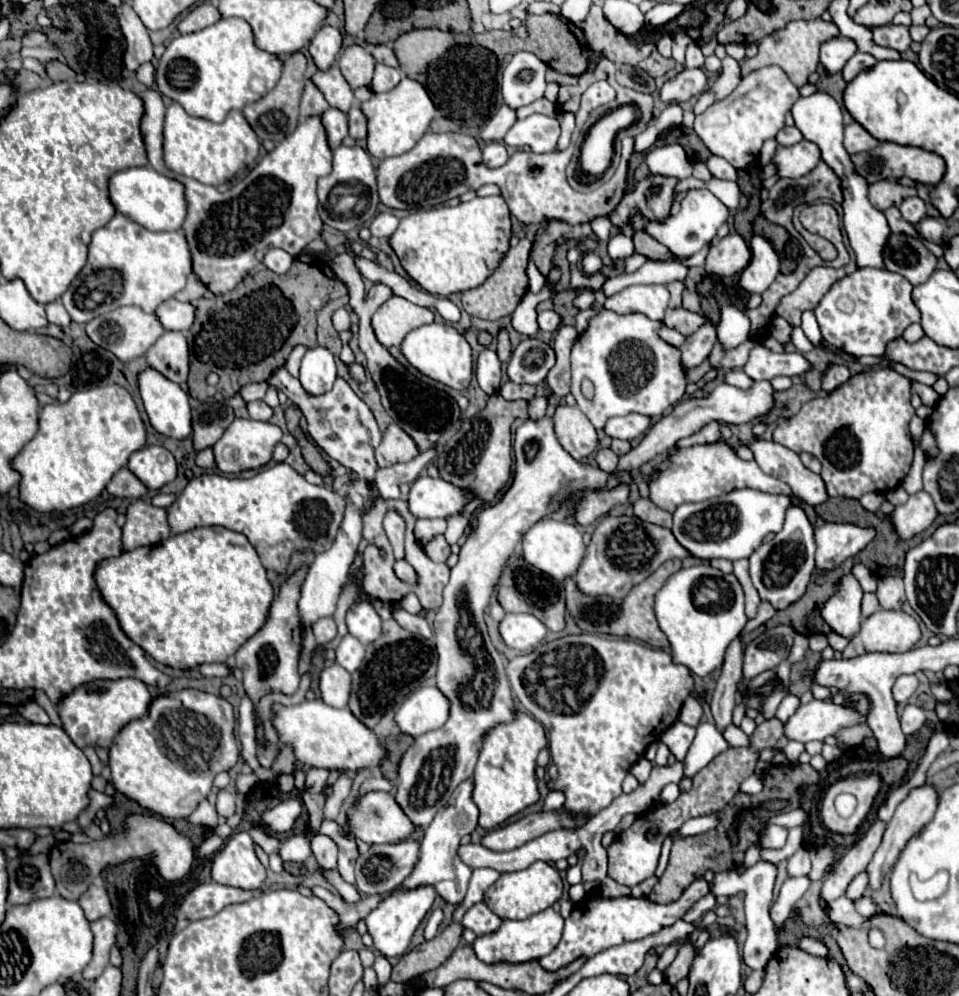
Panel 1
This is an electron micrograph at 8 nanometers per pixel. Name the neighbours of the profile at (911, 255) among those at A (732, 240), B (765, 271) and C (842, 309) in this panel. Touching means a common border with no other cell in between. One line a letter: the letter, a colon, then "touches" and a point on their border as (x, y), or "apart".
A: apart
B: apart
C: touches (900, 275)

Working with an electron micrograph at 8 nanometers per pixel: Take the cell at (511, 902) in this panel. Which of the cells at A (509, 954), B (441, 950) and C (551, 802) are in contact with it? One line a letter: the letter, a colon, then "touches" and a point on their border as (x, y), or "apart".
A: touches (529, 915)
B: apart
C: apart

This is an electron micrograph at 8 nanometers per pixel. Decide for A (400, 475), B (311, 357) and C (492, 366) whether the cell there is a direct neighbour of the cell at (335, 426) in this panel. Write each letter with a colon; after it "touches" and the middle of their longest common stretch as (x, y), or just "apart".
A: touches (375, 476)
B: touches (315, 395)
C: apart

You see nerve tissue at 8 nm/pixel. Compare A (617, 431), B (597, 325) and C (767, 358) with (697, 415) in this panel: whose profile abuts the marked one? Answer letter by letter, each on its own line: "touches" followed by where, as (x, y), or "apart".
A: touches (647, 431)
B: touches (670, 408)
C: touches (762, 379)

